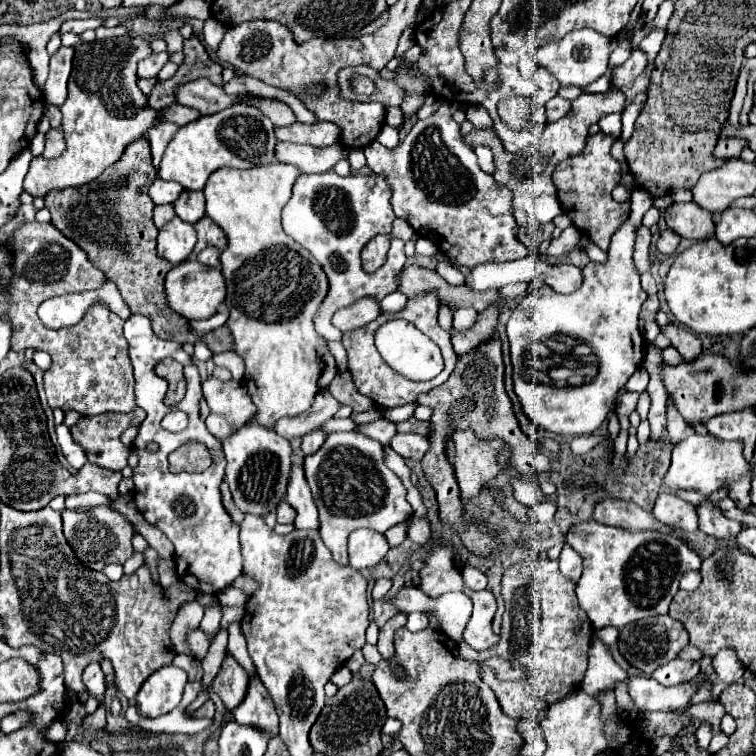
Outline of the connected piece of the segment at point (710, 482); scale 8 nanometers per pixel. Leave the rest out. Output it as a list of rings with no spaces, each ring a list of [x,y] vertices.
[[[688,432],[684,440],[680,440],[672,452],[672,464],[662,480],[662,490],[668,494],[674,494],[676,490],[693,489],[709,497],[716,492],[724,482],[730,488],[730,498],[736,502],[736,506],[744,512],[750,510],[750,478],[752,478],[752,464],[744,460],[740,452],[740,444],[736,442],[720,442],[714,436],[700,436],[696,432]]]

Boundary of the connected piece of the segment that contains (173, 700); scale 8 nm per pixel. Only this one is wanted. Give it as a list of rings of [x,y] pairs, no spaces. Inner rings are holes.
[[[164,666],[156,670],[142,684],[136,696],[136,708],[146,718],[156,718],[172,712],[182,700],[186,680],[188,676],[184,676],[182,670],[176,670],[176,666]]]

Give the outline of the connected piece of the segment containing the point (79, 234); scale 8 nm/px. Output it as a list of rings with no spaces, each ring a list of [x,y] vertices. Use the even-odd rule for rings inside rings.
[[[142,136],[126,146],[122,158],[108,166],[108,170],[90,186],[68,188],[50,192],[44,198],[46,208],[52,214],[52,224],[70,240],[74,240],[90,258],[90,262],[104,270],[110,282],[114,282],[130,306],[132,314],[142,314],[152,320],[152,328],[160,338],[174,340],[178,344],[196,342],[196,336],[188,328],[188,320],[168,308],[164,298],[164,276],[172,264],[156,254],[158,228],[152,222],[154,202],[146,196],[146,190],[156,180],[156,168],[152,166],[150,144]]]

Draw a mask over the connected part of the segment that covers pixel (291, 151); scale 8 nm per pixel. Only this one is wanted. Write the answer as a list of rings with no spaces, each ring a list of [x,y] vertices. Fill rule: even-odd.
[[[278,142],[276,144],[276,160],[286,164],[296,164],[304,174],[314,172],[328,172],[340,158],[348,156],[348,148],[340,142],[328,148],[314,148],[306,144],[292,144],[292,142]]]

